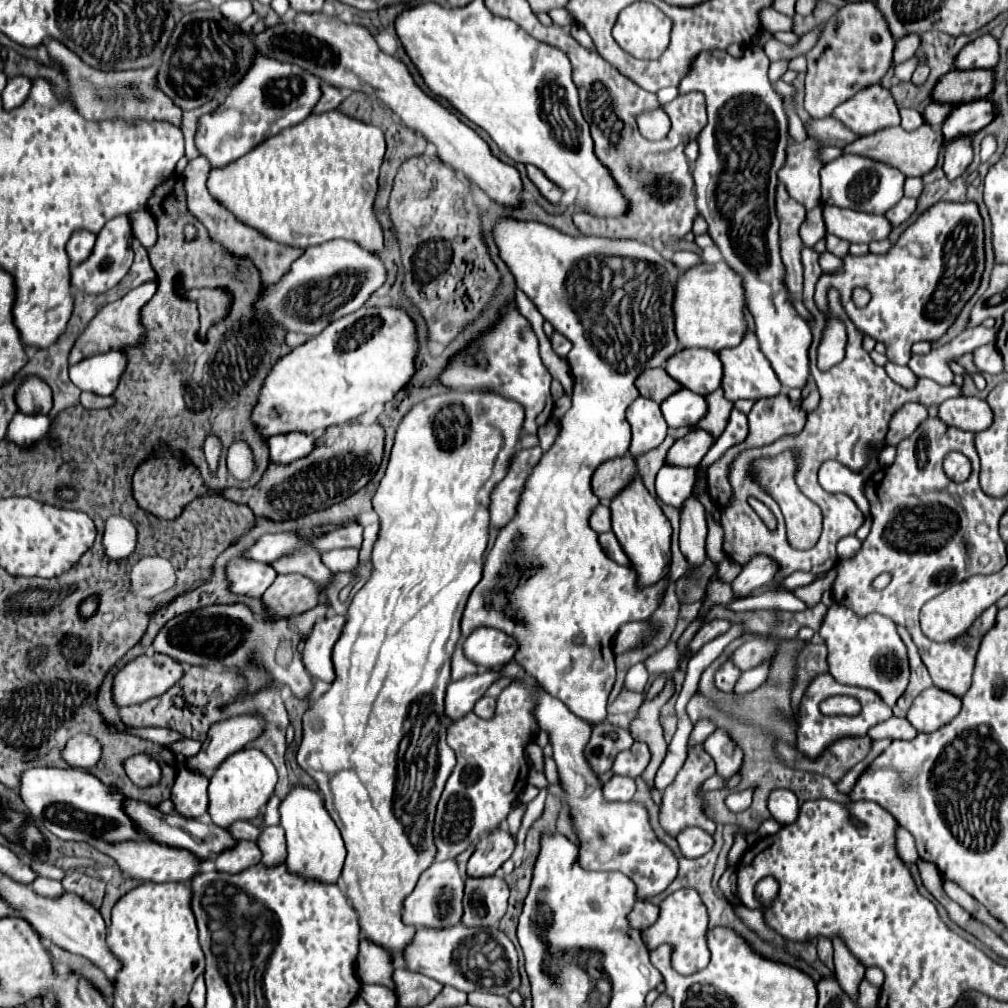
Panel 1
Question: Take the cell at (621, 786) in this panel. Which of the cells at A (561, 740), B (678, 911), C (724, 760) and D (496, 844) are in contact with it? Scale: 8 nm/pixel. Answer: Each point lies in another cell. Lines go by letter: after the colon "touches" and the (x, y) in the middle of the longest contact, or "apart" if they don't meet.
A: touches (611, 800)
B: apart
C: apart
D: apart

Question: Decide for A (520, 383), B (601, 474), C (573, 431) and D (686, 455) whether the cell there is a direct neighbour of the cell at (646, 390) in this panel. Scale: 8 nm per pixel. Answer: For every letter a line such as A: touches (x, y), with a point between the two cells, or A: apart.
A: apart
B: apart
C: touches (640, 373)
D: apart

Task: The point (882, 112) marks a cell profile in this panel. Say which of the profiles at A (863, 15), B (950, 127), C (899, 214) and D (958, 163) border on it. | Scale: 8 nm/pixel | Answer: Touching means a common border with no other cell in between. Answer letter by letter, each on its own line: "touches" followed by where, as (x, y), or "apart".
A: touches (854, 95)
B: apart
C: apart
D: apart

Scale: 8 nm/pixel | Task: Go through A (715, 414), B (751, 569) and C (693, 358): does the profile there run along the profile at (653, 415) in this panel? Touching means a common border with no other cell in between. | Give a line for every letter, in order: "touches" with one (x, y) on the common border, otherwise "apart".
A: apart
B: apart
C: apart

